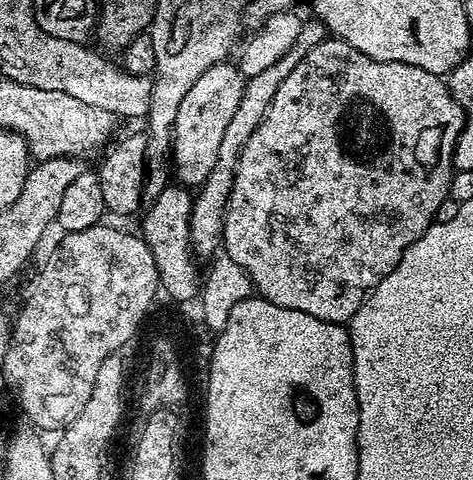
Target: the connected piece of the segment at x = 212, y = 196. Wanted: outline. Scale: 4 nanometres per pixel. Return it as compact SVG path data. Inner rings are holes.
M318 19L304 20L300 27L300 34L297 35L296 42L289 47L289 51L277 63L271 67L266 67L259 75L246 78L241 103L237 105L237 112L230 121L229 127L225 127L225 139L221 139L221 151L217 157L217 163L213 163L213 171L209 171L209 179L205 179L203 184L198 186L193 197L191 206L191 247L196 254L214 254L220 248L223 240L223 220L227 217L227 204L231 198L231 192L235 186L235 168L239 165L239 152L249 143L253 131L259 129L259 124L265 119L269 107L273 103L273 95L277 95L277 87L285 83L289 71L305 59L313 47L317 47L322 41L328 40L329 34L326 26Z

